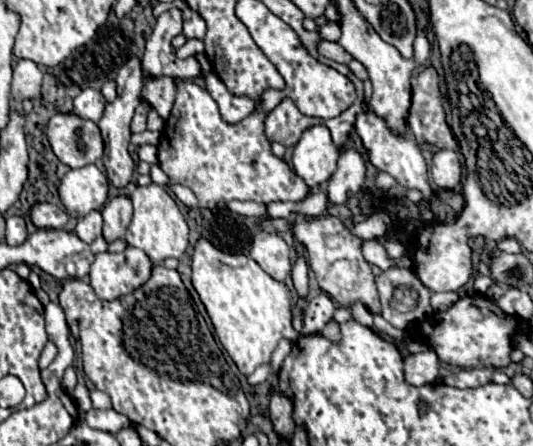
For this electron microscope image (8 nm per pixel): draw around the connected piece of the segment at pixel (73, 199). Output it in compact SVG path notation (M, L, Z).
M96 167L70 169L58 185L58 195L70 217L84 217L94 209L102 209L108 199L108 177Z

